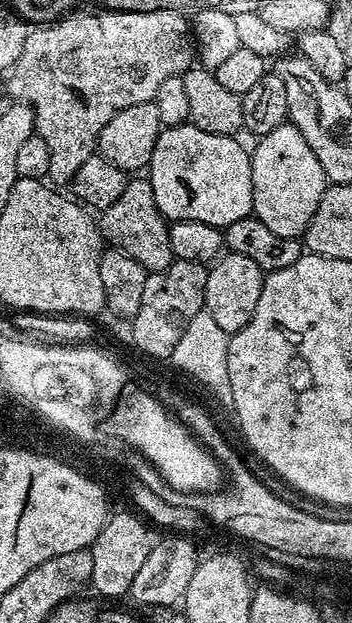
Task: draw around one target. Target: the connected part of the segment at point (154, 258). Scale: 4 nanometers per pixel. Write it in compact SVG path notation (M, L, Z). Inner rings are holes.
M147 179L141 181L130 180L125 189L104 206L105 214L99 217L99 225L103 230L103 237L115 249L121 249L135 263L139 263L149 273L163 271L174 261L171 243L169 242L169 225L167 218L161 214L157 200L153 194L153 184Z

